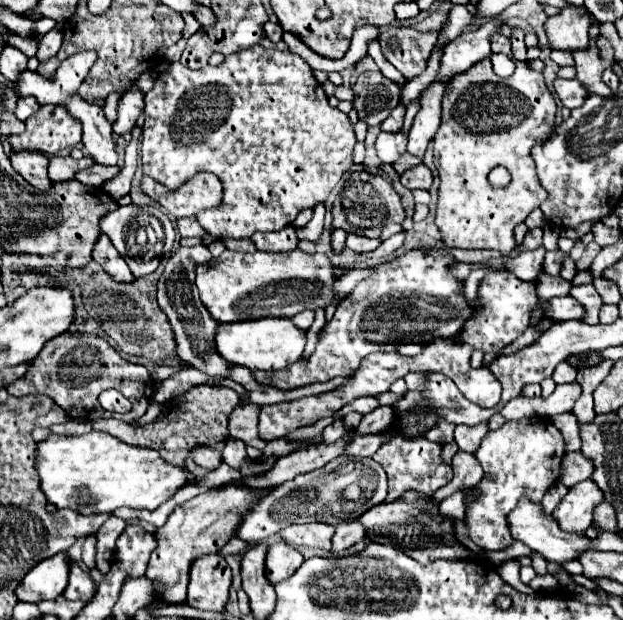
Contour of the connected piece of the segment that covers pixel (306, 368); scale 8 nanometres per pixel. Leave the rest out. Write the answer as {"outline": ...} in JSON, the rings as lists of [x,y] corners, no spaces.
{"outline":[[[410,251],[406,255],[400,255],[398,259],[378,265],[374,275],[366,277],[364,281],[360,281],[354,291],[348,295],[348,299],[336,309],[334,319],[330,323],[326,323],[320,333],[318,333],[318,345],[312,357],[300,357],[294,365],[280,369],[280,371],[252,371],[254,379],[258,379],[258,383],[264,385],[272,385],[276,389],[282,391],[290,391],[296,387],[304,387],[316,381],[328,381],[332,377],[352,377],[354,371],[358,369],[360,361],[370,355],[374,351],[374,347],[378,351],[392,351],[396,343],[428,343],[430,339],[442,337],[454,337],[458,335],[458,331],[462,329],[462,323],[466,321],[466,315],[470,315],[470,303],[464,301],[462,297],[462,283],[458,283],[450,271],[448,265],[454,263],[456,259],[442,253],[442,251],[430,251],[430,253],[422,253],[422,251]]]}

